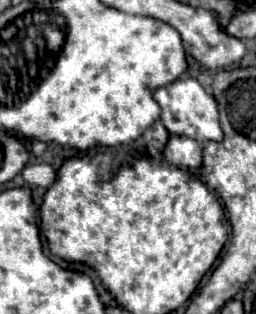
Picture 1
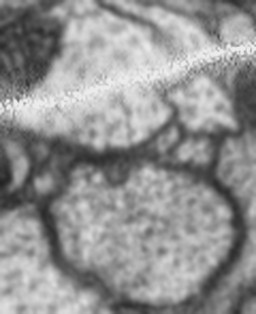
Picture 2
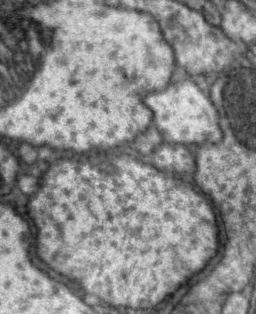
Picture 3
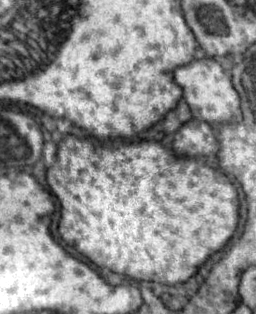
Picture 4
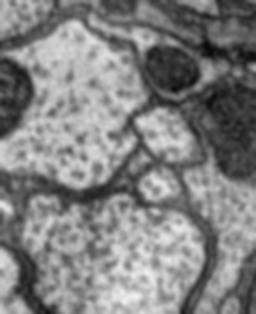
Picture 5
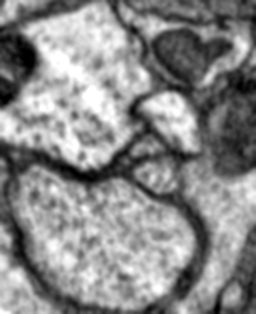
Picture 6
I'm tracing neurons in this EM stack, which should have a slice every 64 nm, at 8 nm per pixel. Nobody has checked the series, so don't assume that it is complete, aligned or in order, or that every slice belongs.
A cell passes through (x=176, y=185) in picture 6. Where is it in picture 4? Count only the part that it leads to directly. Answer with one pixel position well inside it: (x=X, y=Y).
(x=195, y=140)

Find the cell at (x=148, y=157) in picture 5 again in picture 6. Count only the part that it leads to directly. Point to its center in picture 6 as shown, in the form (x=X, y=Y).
(x=148, y=147)

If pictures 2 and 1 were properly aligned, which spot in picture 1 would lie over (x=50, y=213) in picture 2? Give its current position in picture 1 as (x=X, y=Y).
(x=36, y=204)

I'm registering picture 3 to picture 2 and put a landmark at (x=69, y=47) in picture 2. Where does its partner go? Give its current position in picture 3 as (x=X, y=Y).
(x=68, y=45)

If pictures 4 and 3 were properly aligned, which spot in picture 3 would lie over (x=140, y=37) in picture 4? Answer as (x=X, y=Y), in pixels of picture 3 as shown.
(x=108, y=66)

